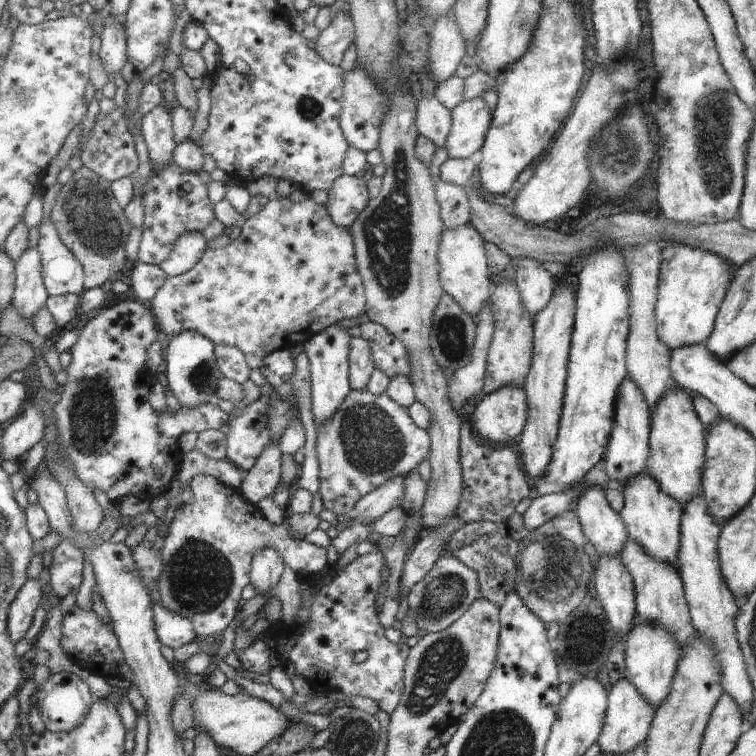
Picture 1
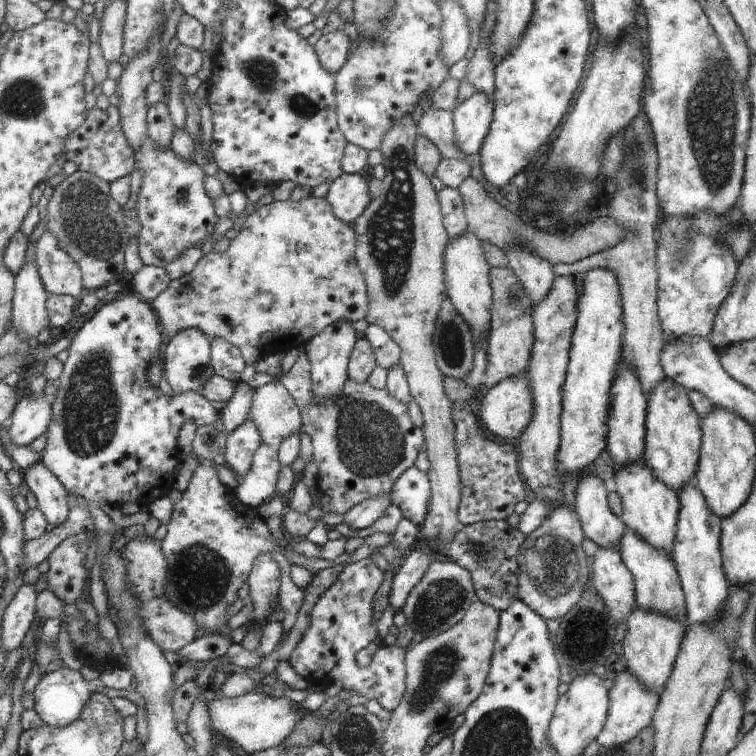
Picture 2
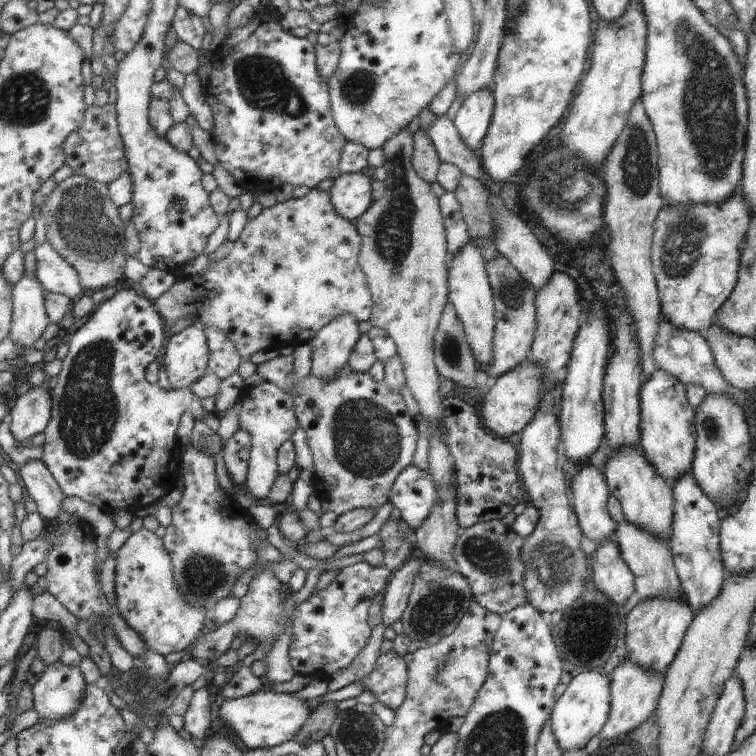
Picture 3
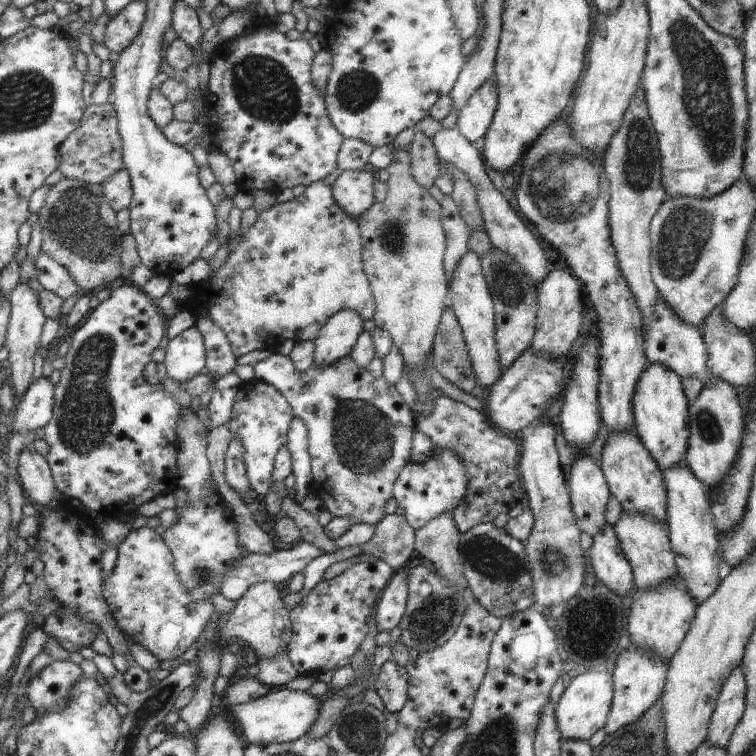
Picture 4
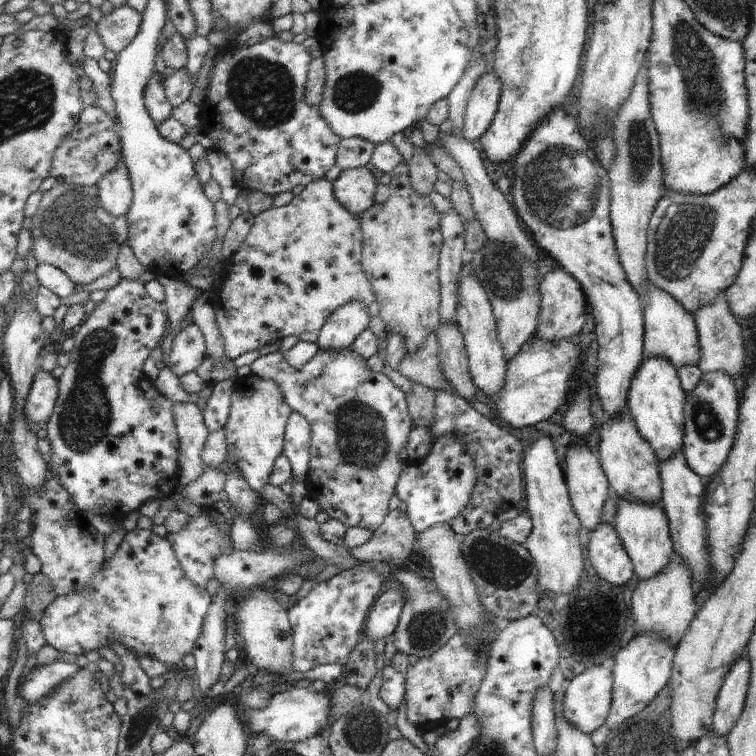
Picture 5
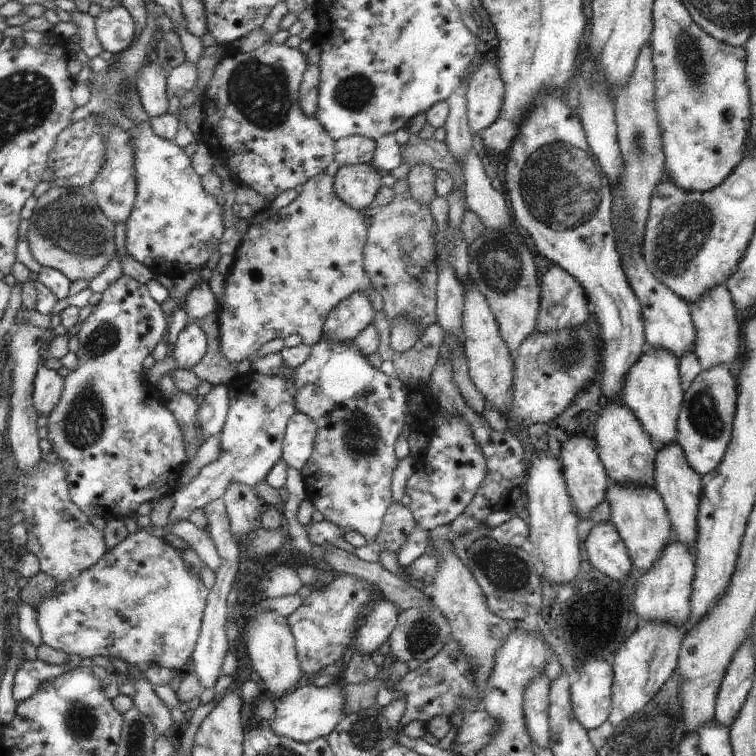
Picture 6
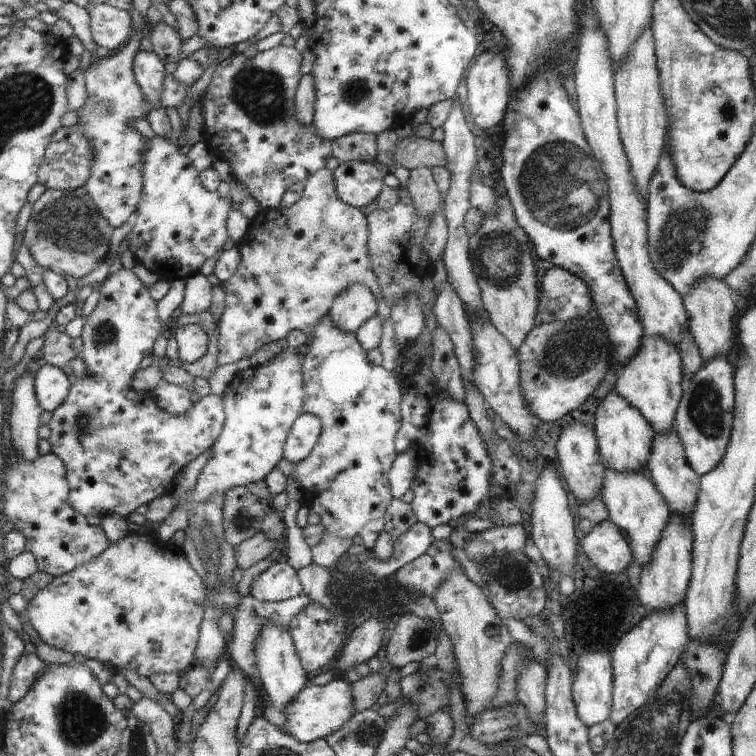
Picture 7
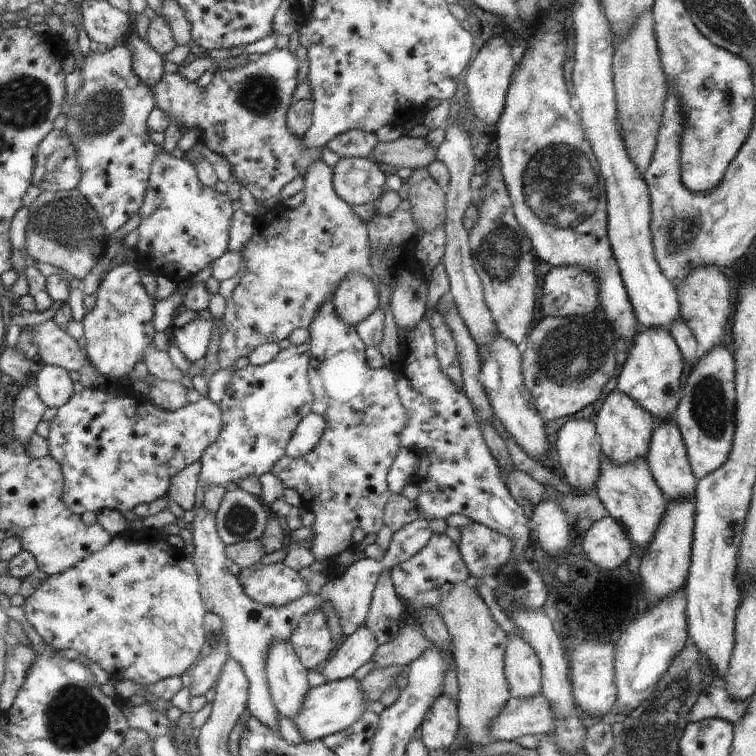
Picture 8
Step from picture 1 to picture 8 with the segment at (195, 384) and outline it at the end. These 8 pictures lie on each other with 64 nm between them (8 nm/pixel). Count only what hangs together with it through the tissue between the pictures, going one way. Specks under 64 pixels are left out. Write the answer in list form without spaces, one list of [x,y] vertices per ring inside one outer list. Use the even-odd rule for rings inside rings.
[[[207,309],[205,316],[199,316],[195,320],[173,328],[172,342],[178,345],[184,357],[190,362],[205,359],[207,348],[211,344],[211,334],[213,334],[213,316]]]

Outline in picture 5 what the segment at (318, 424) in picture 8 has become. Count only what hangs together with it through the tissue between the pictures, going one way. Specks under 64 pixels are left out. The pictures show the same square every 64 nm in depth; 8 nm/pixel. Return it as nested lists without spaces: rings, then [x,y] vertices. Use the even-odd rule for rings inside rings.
[[[294,412],[286,429],[284,453],[291,461],[294,476],[305,484],[309,474],[311,442],[311,422],[305,416]]]

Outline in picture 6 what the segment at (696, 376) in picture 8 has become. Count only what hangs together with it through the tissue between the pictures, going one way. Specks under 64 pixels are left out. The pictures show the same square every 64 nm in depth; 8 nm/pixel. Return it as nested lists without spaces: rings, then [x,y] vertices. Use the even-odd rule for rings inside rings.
[[[719,364],[701,370],[693,382],[683,389],[675,440],[684,452],[685,462],[700,477],[708,471],[716,470],[731,438],[737,396],[734,380],[727,367]]]

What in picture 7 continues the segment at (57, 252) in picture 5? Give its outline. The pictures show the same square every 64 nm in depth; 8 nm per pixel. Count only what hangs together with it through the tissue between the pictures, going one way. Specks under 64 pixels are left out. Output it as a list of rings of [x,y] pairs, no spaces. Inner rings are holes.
[[[84,188],[68,191],[46,189],[33,203],[31,220],[24,227],[22,242],[29,248],[33,258],[41,266],[65,272],[77,281],[107,260],[111,236],[115,232]]]

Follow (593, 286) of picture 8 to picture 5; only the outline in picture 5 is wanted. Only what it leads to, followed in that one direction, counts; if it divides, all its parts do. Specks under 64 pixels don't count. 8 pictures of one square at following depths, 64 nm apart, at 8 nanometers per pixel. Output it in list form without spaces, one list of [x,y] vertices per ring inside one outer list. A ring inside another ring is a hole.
[[[561,267],[545,273],[540,282],[540,312],[536,334],[539,340],[567,340],[575,334],[579,334],[581,326],[585,324],[584,291],[580,283]]]

